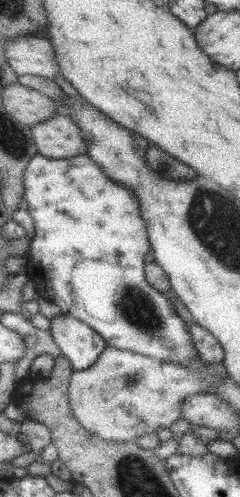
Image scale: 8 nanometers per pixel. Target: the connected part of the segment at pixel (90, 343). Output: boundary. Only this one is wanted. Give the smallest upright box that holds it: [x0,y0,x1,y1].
[49,315,107,371]

